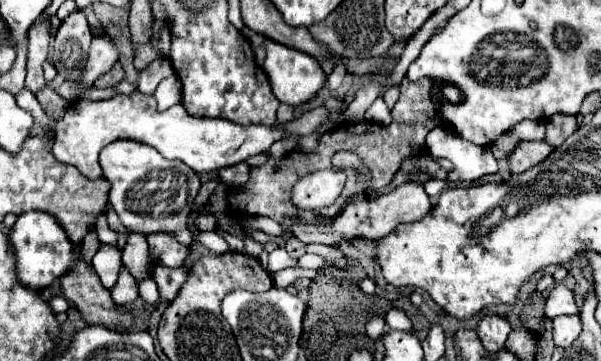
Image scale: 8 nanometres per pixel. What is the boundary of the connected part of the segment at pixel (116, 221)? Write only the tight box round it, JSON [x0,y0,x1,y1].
[106,203,130,235]

